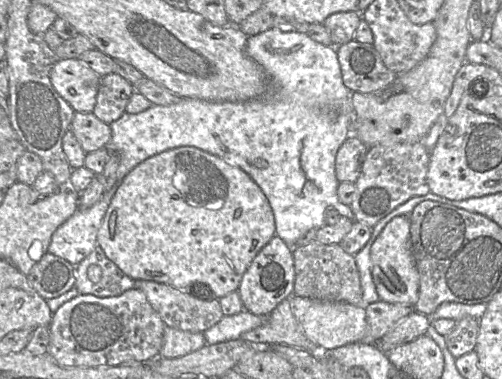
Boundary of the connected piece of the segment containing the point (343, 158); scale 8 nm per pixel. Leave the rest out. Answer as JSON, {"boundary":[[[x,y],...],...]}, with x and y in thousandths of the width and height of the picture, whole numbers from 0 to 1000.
{"boundary":[[[701,354],[685,372],[671,398],[667,422],[667,459],[675,480],[709,480],[733,391]]]}

